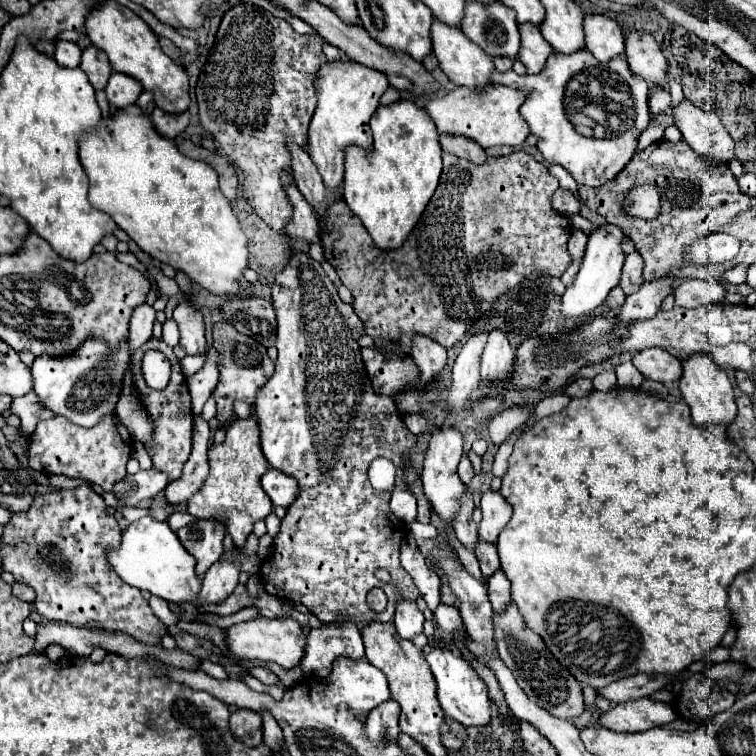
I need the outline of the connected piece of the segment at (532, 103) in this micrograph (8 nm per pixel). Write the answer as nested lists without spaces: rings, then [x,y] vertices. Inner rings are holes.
[[[578,49],[568,55],[554,51],[538,75],[520,77],[512,69],[506,73],[498,73],[498,69],[494,69],[490,81],[528,93],[528,99],[520,107],[520,113],[530,125],[530,131],[540,139],[540,153],[548,163],[558,163],[568,169],[578,185],[602,187],[626,167],[636,151],[636,145],[638,149],[642,149],[662,139],[664,129],[674,125],[670,113],[662,113],[650,119],[650,87],[642,77],[632,73],[626,55],[618,55],[606,63],[600,63],[588,49]],[[596,99],[604,99],[610,113],[610,121],[604,127],[604,135],[600,139],[596,135],[580,133],[580,129],[572,123],[572,115],[582,111],[588,103]]]

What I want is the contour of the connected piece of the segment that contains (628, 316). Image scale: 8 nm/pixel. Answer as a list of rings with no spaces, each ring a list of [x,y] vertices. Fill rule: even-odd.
[[[666,275],[656,281],[644,283],[636,293],[626,297],[626,303],[622,305],[622,311],[618,315],[620,325],[616,327],[616,333],[624,337],[628,321],[654,317],[660,311],[660,303],[672,293],[672,285],[674,285],[674,275]]]

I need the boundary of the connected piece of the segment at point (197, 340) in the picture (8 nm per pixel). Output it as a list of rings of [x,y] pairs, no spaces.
[[[182,301],[174,309],[174,321],[180,327],[180,345],[186,349],[186,353],[188,355],[206,353],[204,319],[202,313],[190,301]]]

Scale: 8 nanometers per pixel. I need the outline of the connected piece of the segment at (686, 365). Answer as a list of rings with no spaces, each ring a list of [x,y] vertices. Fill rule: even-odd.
[[[696,353],[682,361],[682,377],[680,377],[680,391],[684,401],[692,409],[692,421],[696,425],[708,425],[708,423],[724,423],[730,425],[736,415],[736,403],[734,403],[734,387],[724,373],[722,367],[714,363],[714,357],[708,357],[708,353]]]

